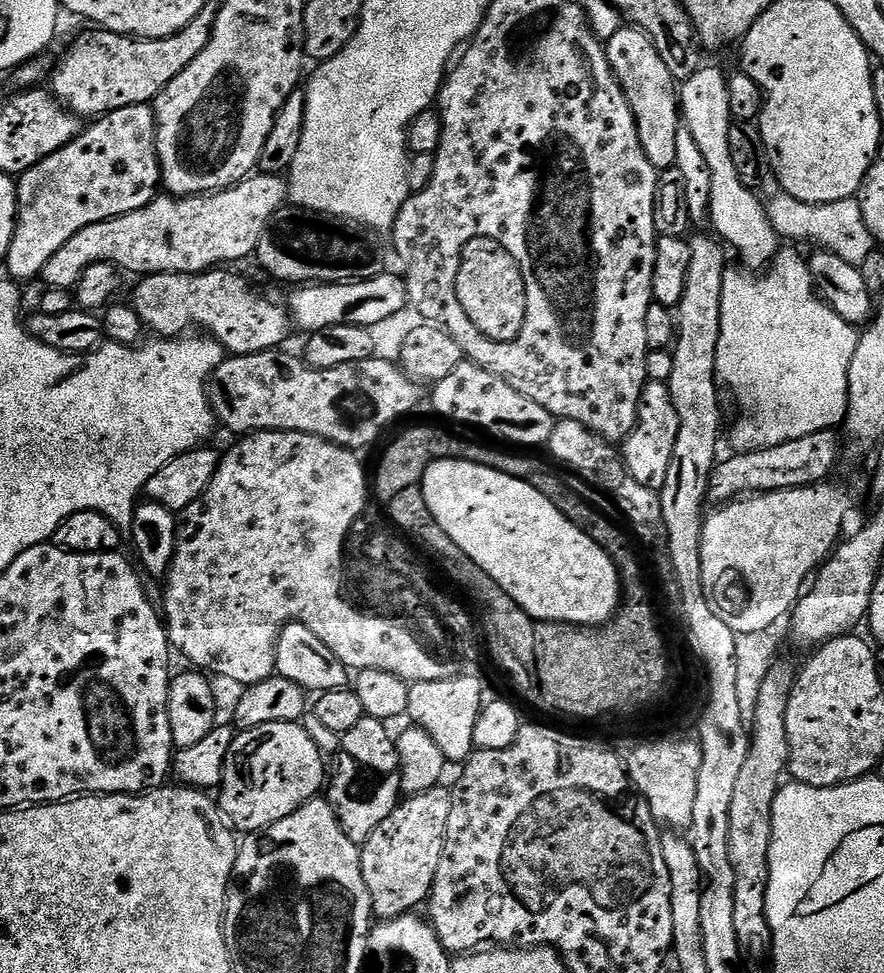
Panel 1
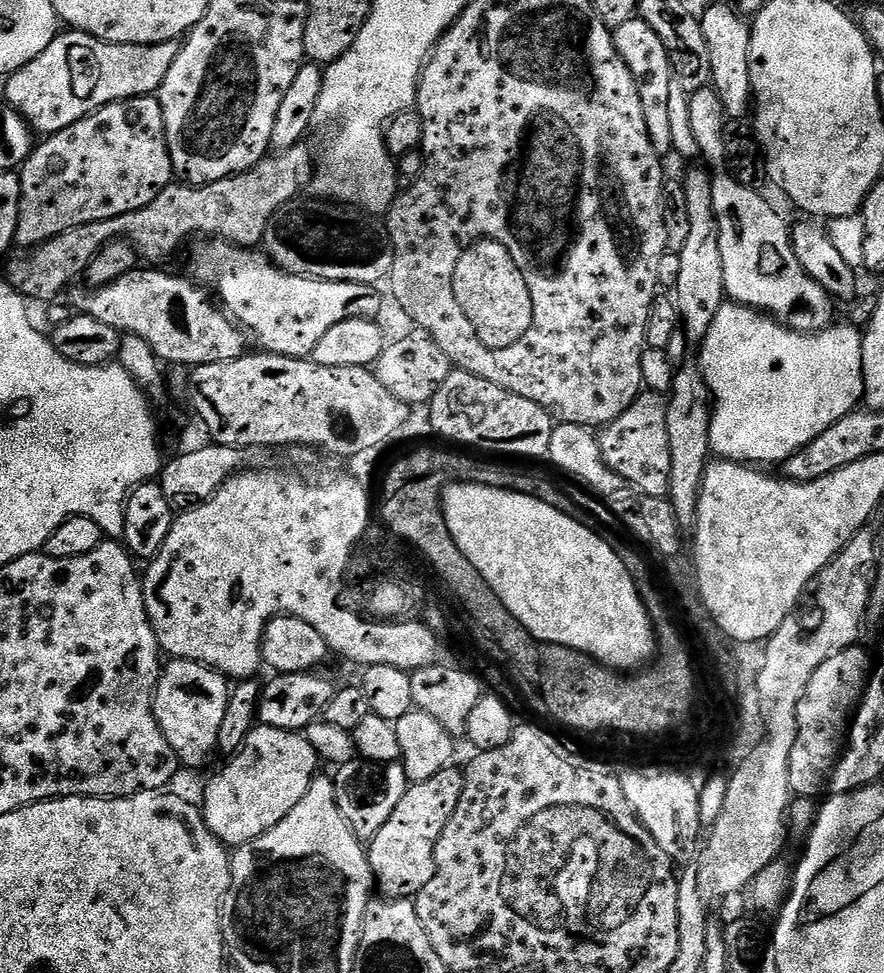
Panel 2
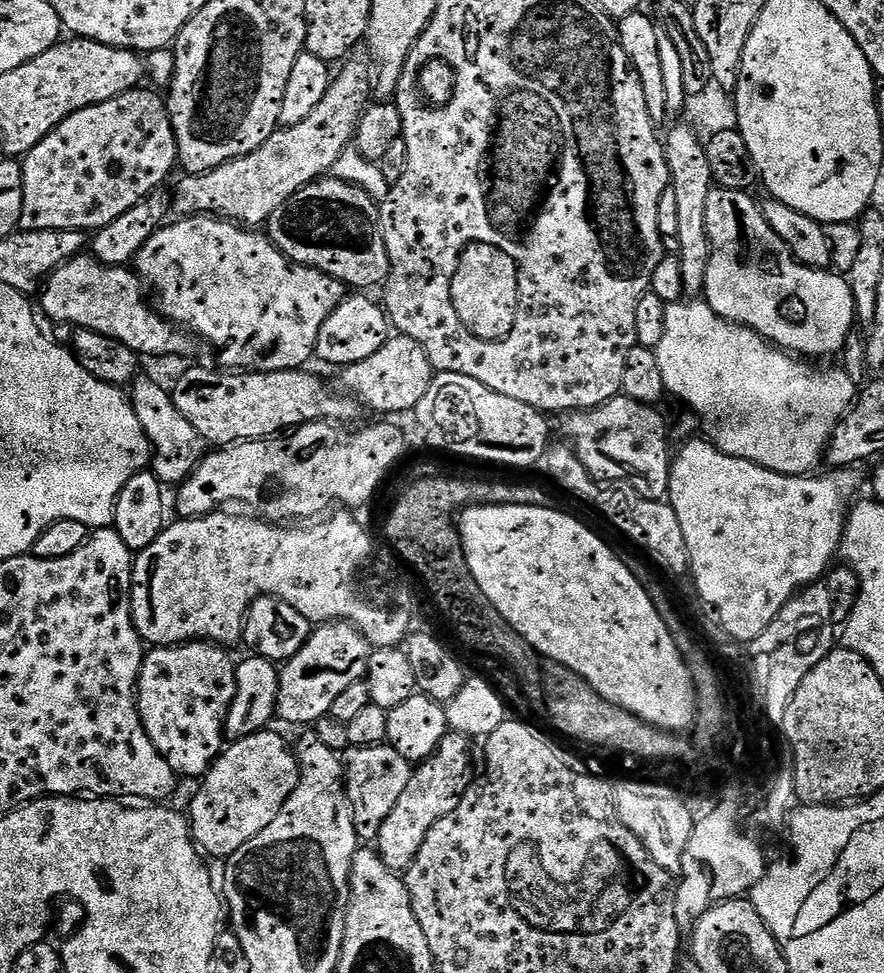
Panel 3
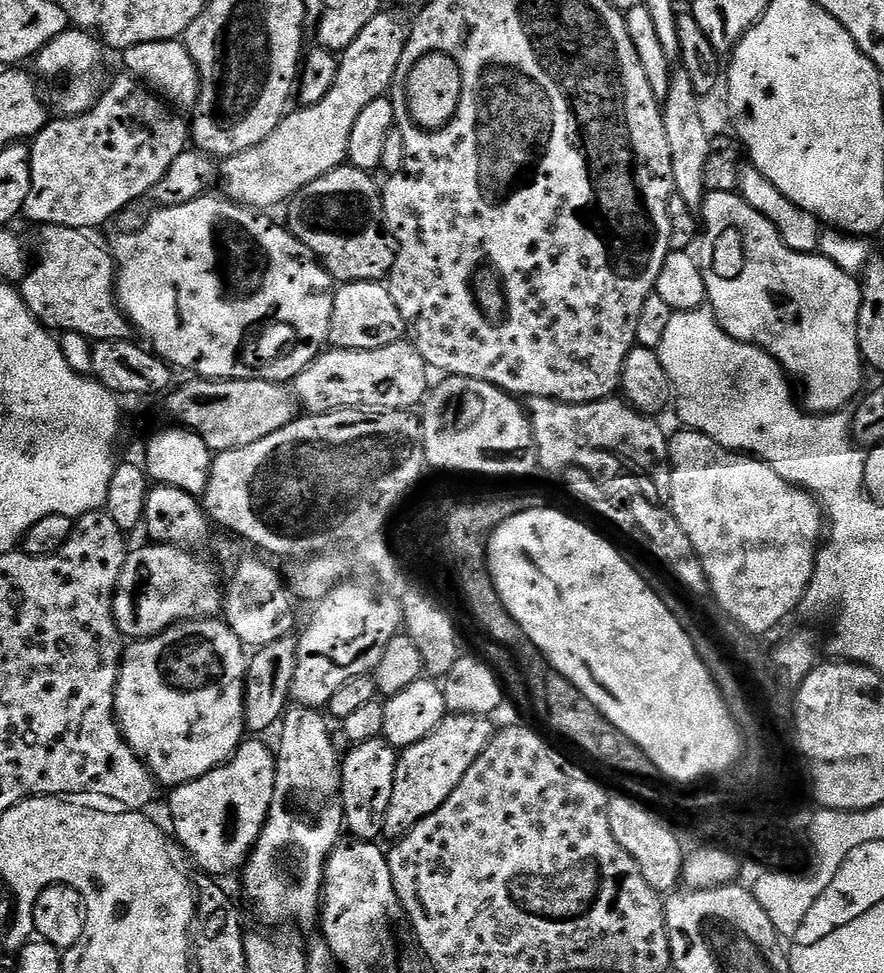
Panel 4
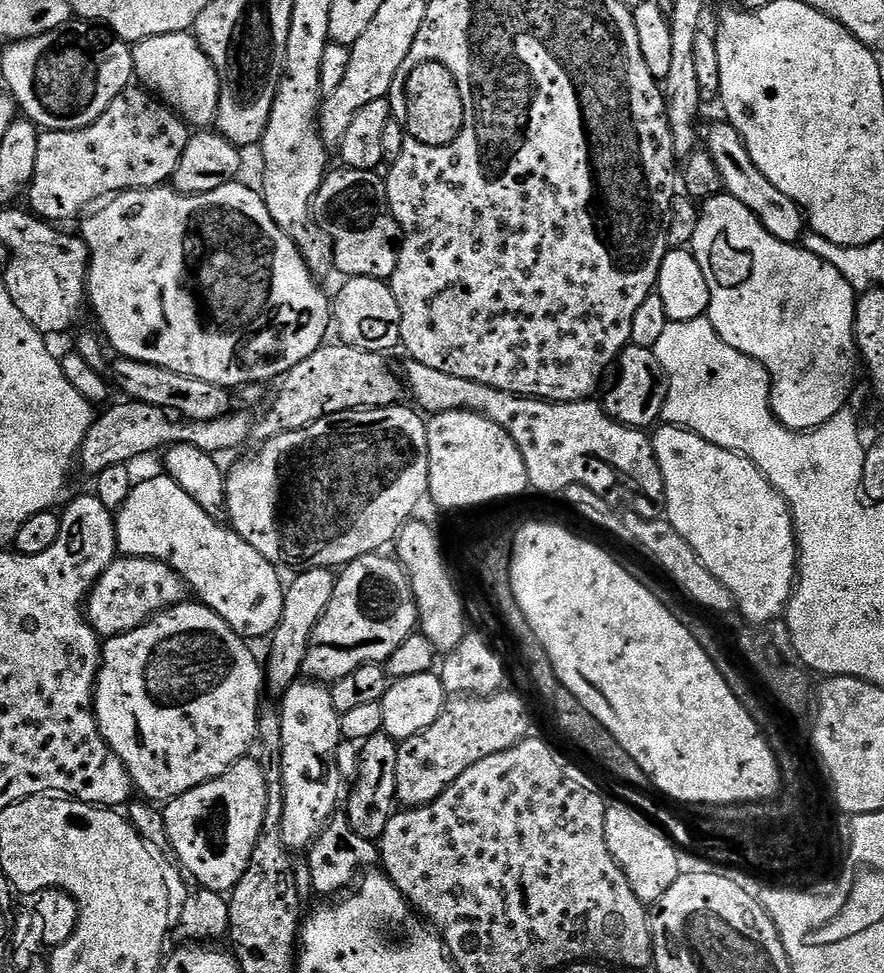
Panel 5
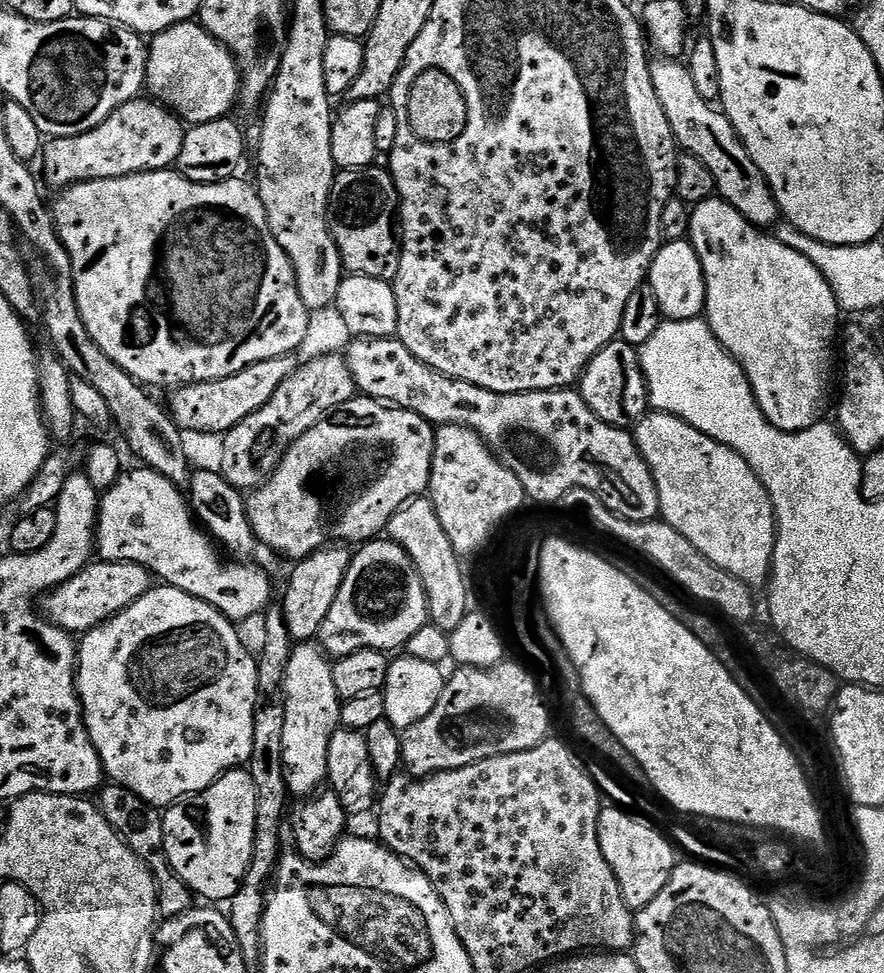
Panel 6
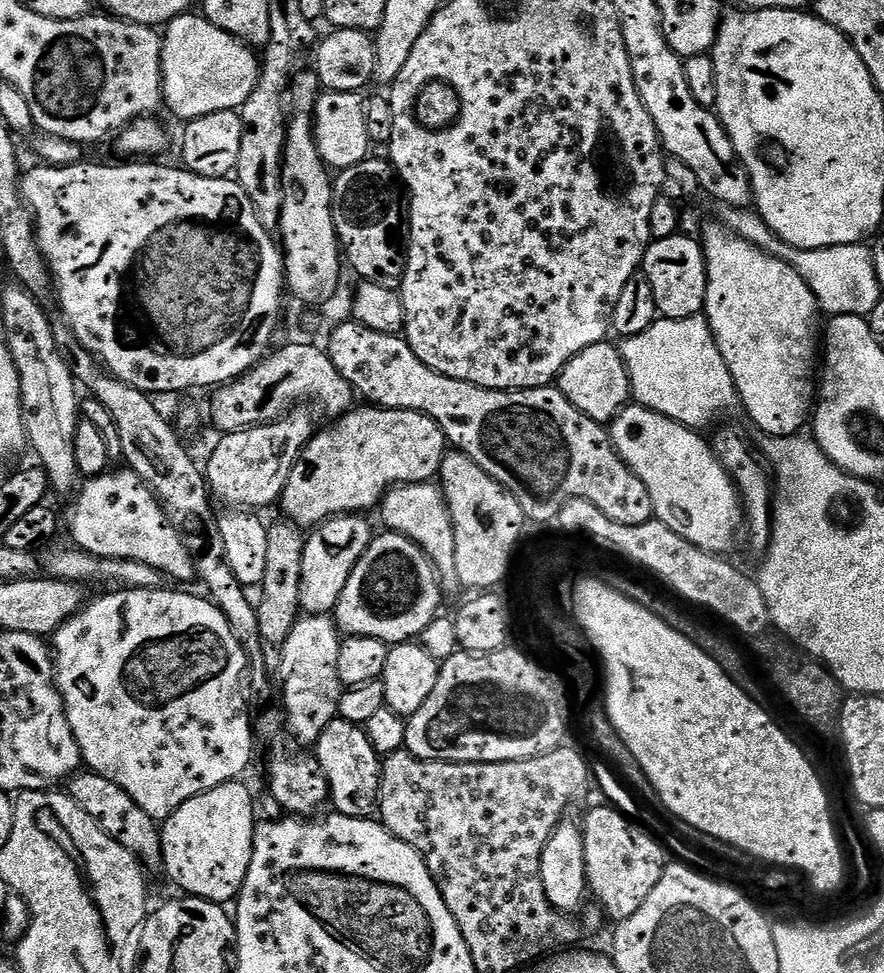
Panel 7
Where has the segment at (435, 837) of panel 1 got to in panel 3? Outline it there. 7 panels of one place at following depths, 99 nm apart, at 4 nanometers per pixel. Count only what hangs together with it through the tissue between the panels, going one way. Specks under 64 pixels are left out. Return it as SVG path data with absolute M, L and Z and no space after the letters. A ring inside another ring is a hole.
M449 731L442 738L436 753L419 761L410 782L406 782L406 790L402 790L398 804L394 810L390 810L386 822L382 822L382 830L374 841L382 862L386 862L386 866L395 872L403 873L411 866L426 834L430 832L430 826L458 806L462 794L468 789L470 773L473 771L472 744L473 741L461 732Z

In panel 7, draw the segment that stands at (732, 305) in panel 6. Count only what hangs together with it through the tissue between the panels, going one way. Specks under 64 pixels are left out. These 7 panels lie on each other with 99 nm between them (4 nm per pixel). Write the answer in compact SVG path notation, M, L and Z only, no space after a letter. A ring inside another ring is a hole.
M717 224L706 225L702 235L708 271L703 315L712 328L718 350L734 378L740 404L748 411L749 418L765 436L795 436L807 420L809 423L818 396L818 337L822 332L820 304L794 266L746 242L731 228Z

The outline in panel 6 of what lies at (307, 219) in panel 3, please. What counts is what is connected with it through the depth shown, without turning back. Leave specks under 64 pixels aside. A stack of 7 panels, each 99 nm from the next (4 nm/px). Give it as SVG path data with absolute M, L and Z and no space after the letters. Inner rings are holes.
M353 168L337 175L328 199L328 225L345 269L351 275L392 282L398 274L401 245L388 244L388 235L392 228L394 232L400 196L396 193L391 171L381 168Z

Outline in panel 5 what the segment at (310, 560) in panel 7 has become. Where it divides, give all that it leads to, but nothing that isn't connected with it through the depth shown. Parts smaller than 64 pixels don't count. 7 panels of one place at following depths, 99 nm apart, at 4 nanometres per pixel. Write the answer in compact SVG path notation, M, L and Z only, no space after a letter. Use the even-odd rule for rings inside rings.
M309 568L301 571L287 585L282 606L280 625L270 637L272 649L266 660L266 692L275 698L282 698L290 690L292 684L301 679L306 662L306 650L310 646L310 638L326 610L330 606L330 598L334 594L336 576L326 568Z

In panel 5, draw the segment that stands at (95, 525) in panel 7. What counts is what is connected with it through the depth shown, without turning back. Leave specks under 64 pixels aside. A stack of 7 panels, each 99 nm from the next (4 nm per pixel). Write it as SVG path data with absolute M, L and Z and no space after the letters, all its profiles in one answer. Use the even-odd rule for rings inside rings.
M166 474L152 476L149 480L133 483L130 498L126 498L123 508L115 513L116 547L121 557L141 556L147 560L160 560L168 564L183 579L197 601L213 608L232 629L253 642L259 636L271 637L282 618L284 605L285 581L280 581L277 565L271 564L266 557L258 554L250 542L246 542L227 523L210 518L178 482Z

